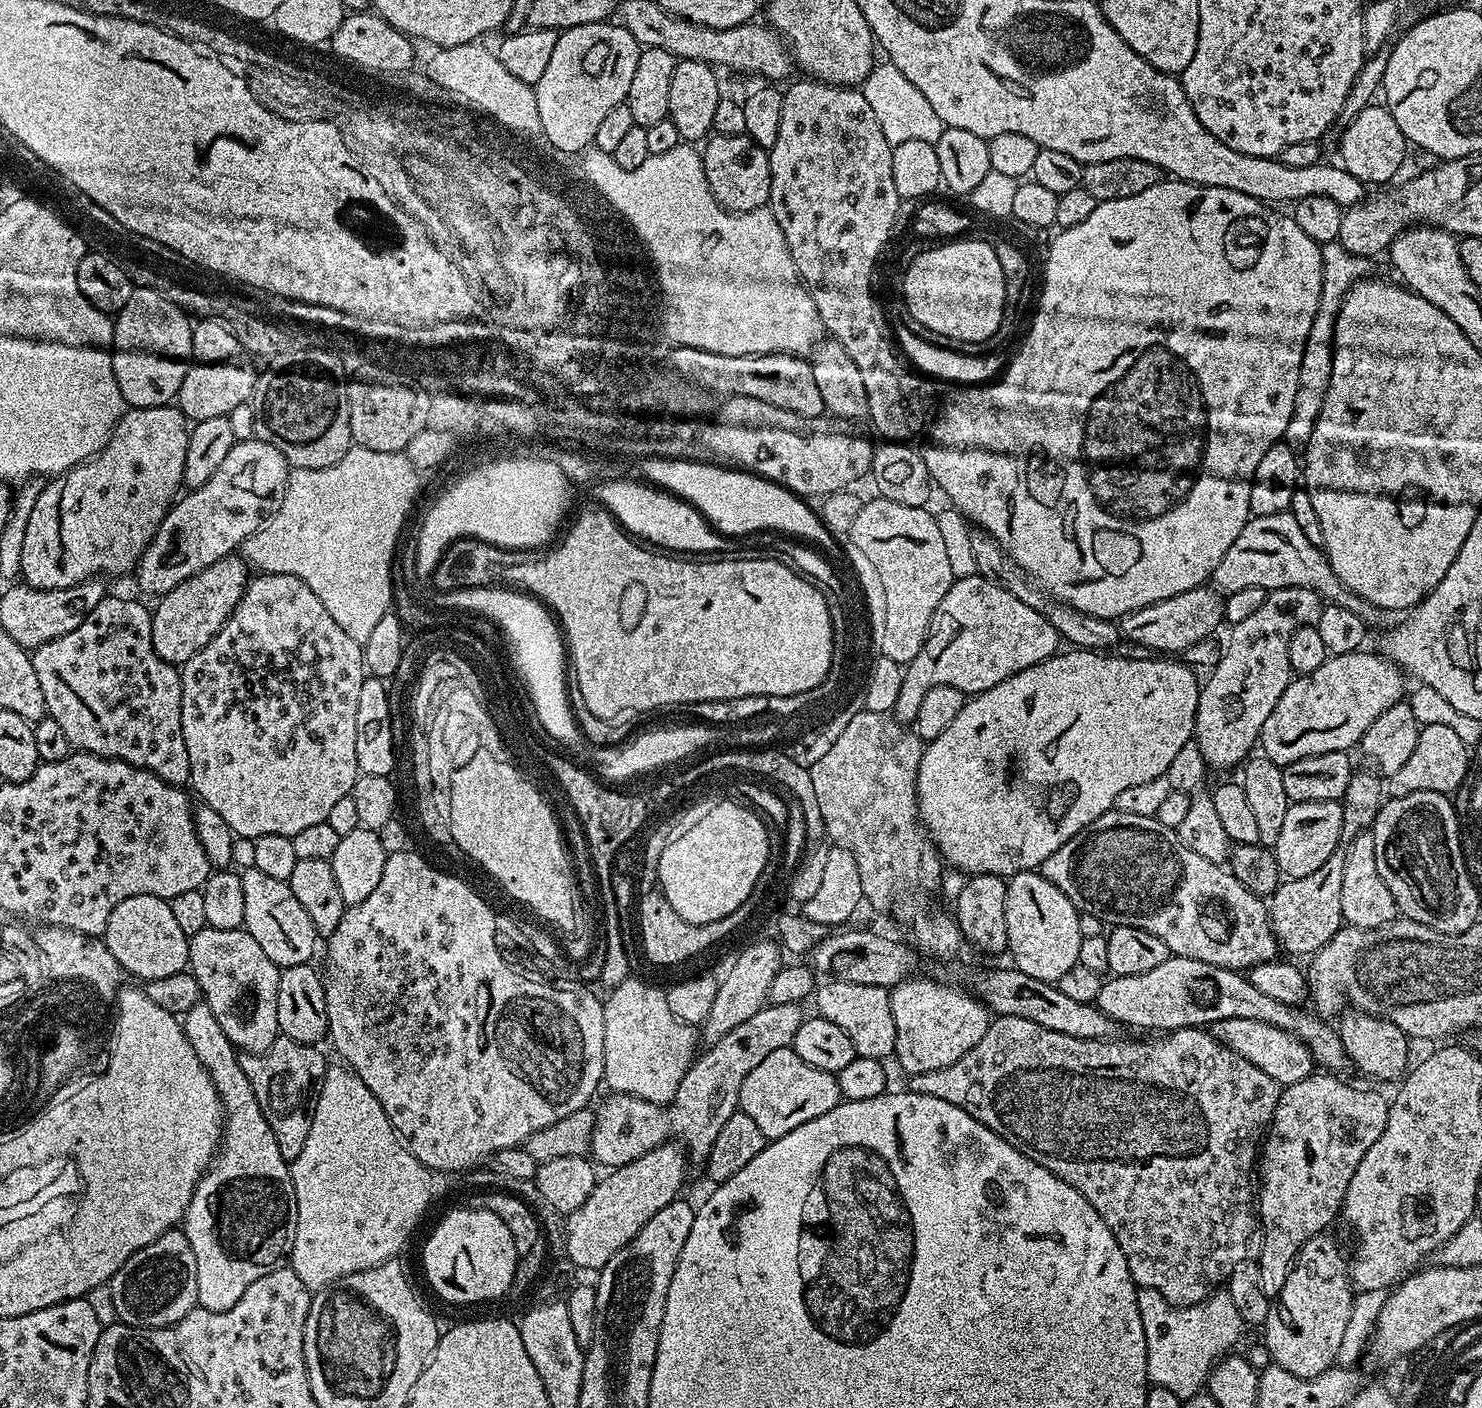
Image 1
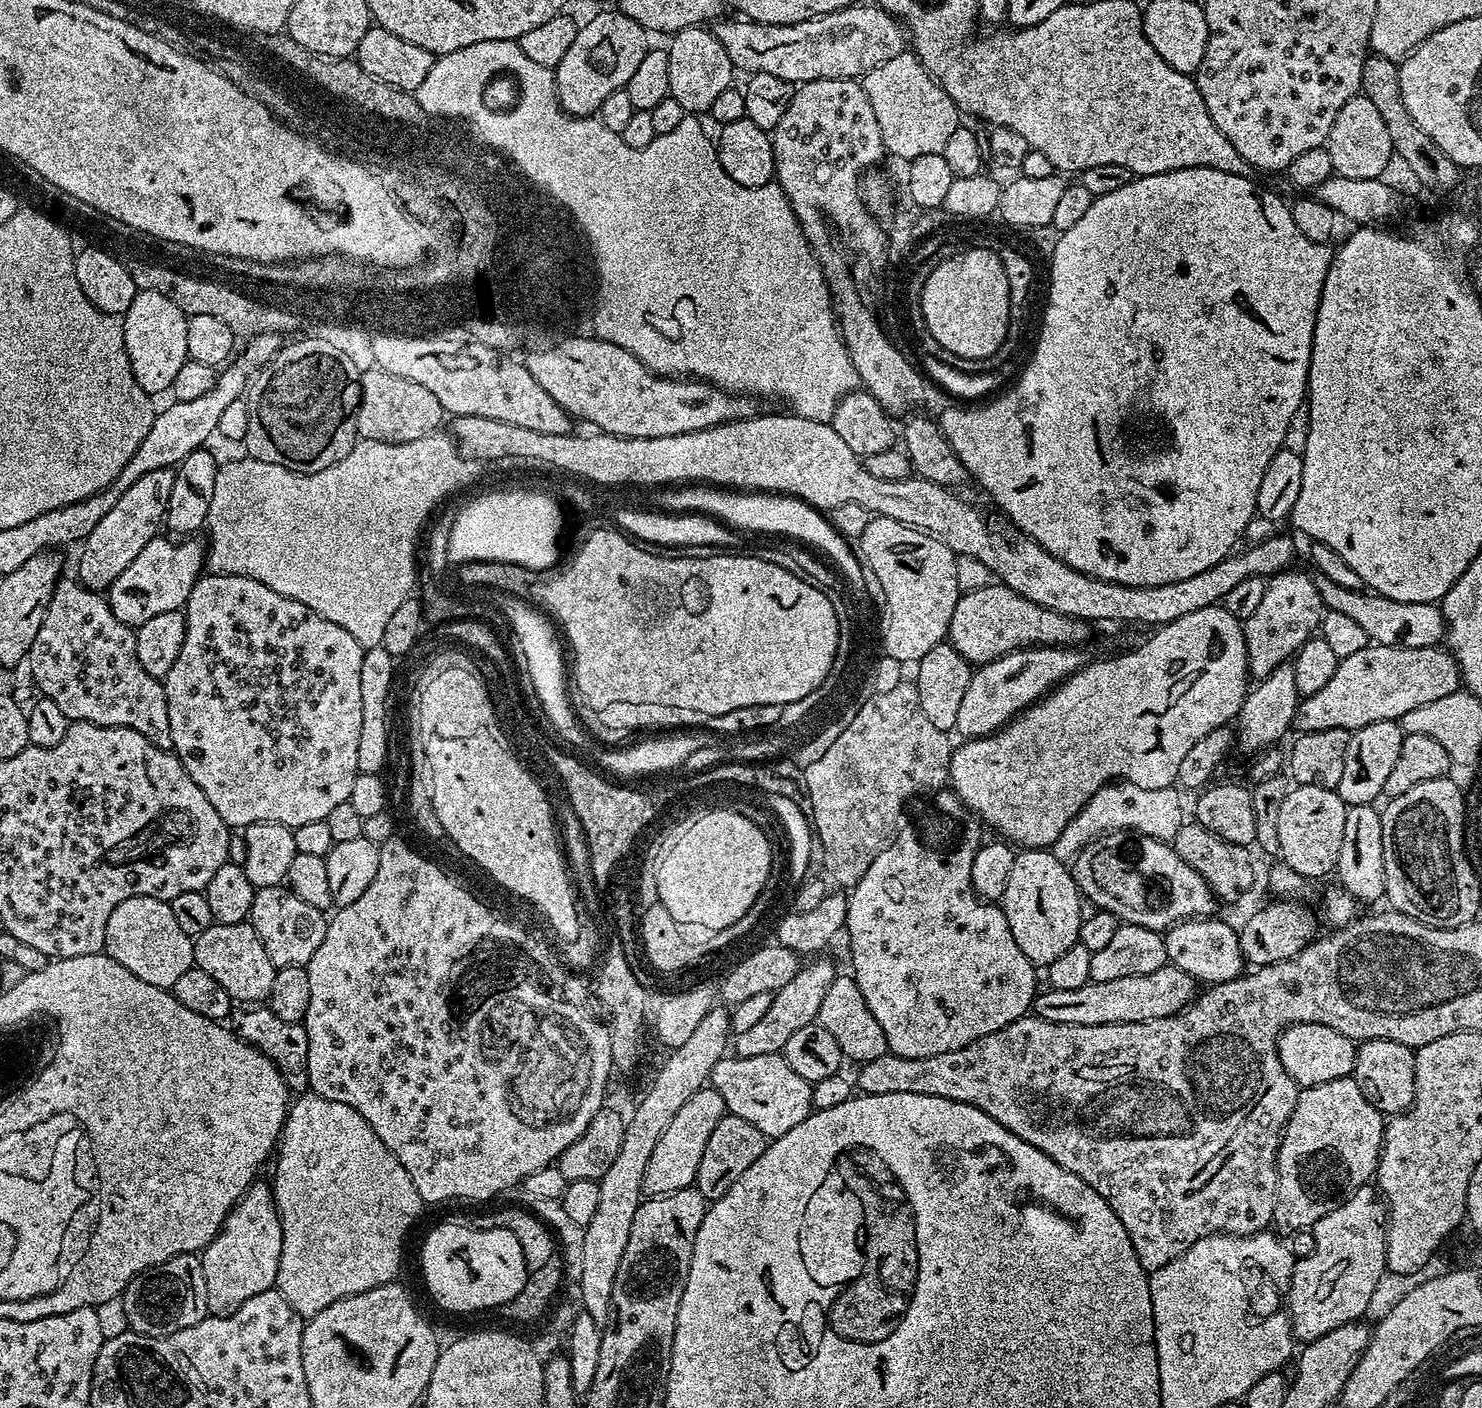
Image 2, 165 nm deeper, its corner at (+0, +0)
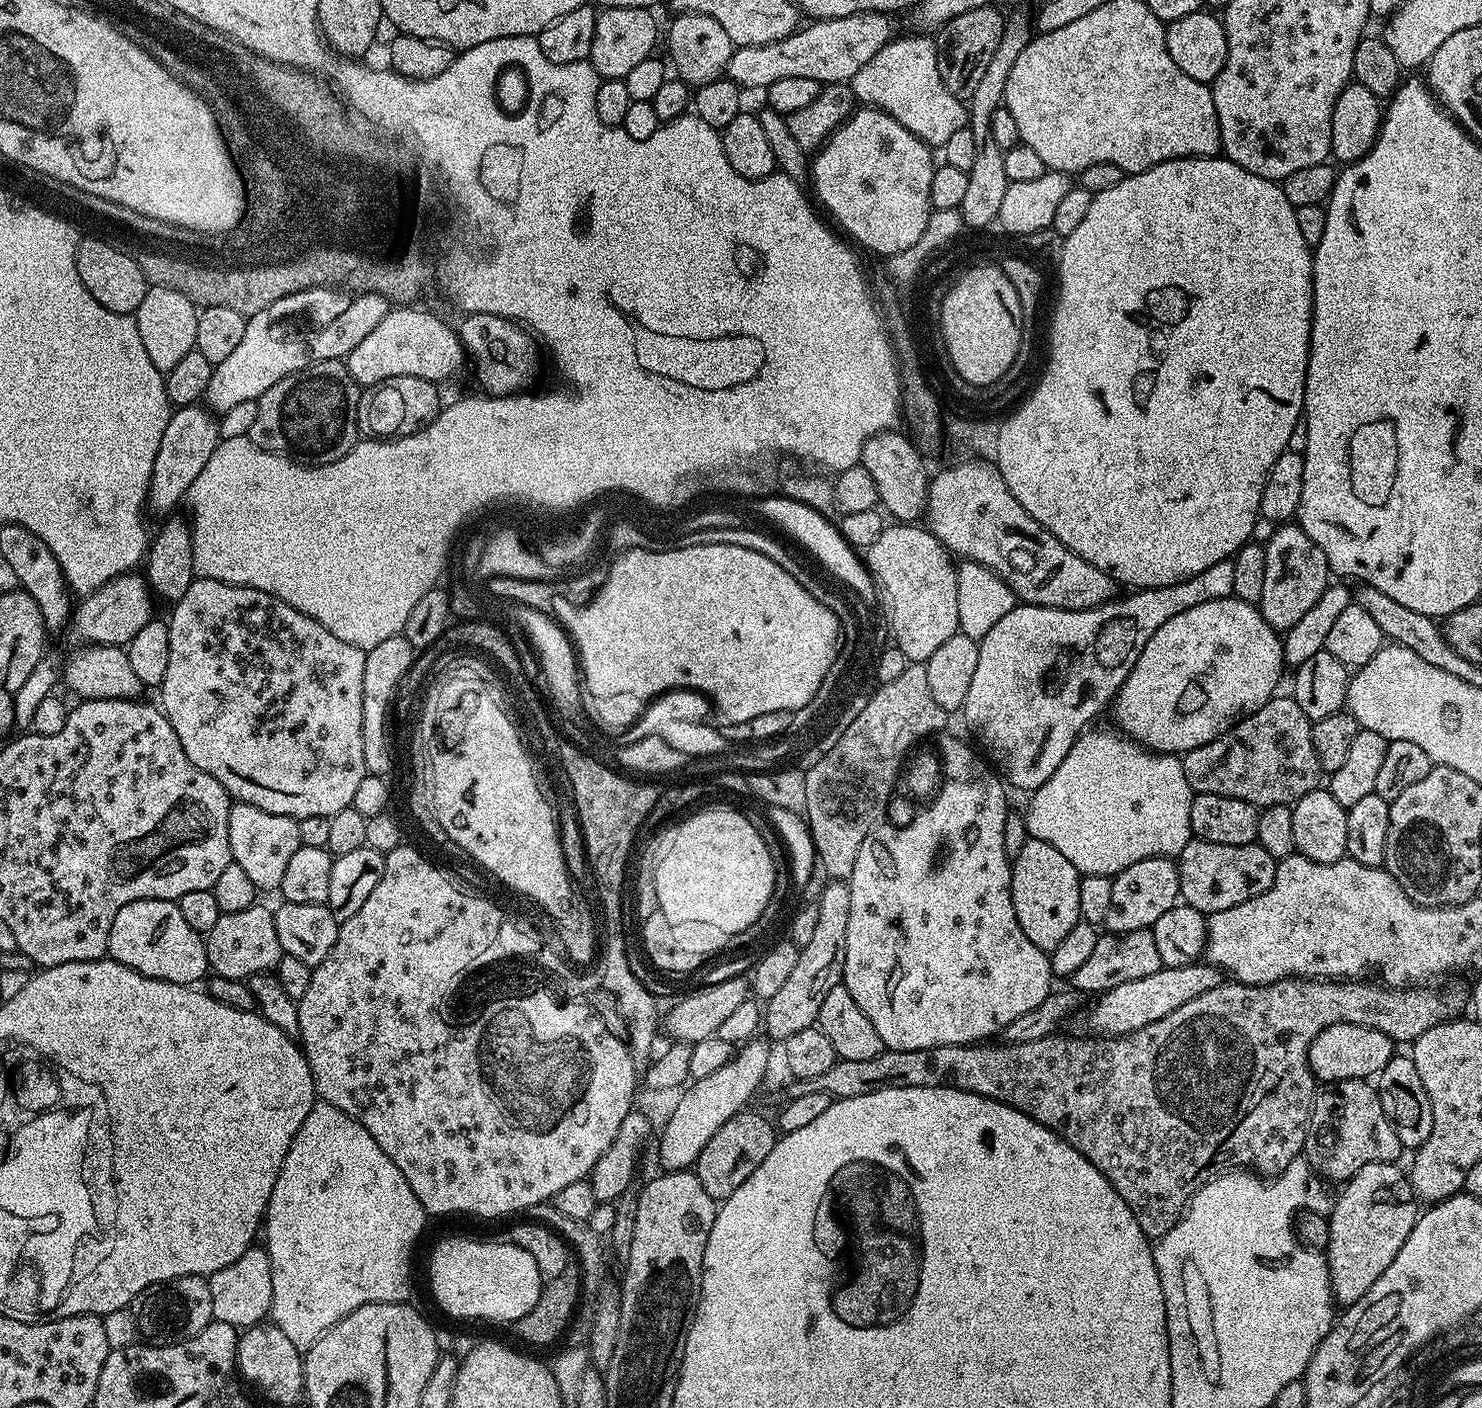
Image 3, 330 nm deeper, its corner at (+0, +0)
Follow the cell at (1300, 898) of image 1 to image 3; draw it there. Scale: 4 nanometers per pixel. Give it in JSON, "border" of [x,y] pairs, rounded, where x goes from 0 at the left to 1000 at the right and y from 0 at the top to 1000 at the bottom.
{"border":[[[814,683],[791,688],[783,686],[781,690],[773,695],[757,697],[757,700],[752,700],[752,703],[742,705],[739,708],[740,714],[734,719],[733,732],[742,737],[758,736],[761,733],[769,732],[771,729],[776,729],[776,726],[781,726],[781,723],[787,723],[787,720],[795,717],[795,714],[800,714],[803,709],[808,709],[808,706],[819,703],[819,701],[827,697],[826,689]]]}

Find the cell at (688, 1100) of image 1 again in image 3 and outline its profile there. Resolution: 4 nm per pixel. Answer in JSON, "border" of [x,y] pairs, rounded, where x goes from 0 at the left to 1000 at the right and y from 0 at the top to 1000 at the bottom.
{"border":[[[561,625],[555,632],[552,639],[552,655],[549,658],[549,663],[547,669],[540,673],[540,680],[536,685],[536,690],[530,698],[526,702],[517,712],[514,719],[514,730],[522,739],[528,740],[533,734],[538,734],[538,732],[544,732],[550,728],[552,717],[557,706],[563,703],[570,695],[570,684],[571,683],[571,657],[574,655],[574,632],[568,625]]]}

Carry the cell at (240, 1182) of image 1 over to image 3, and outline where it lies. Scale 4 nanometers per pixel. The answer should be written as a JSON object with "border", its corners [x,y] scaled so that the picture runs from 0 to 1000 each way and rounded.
{"border":[[[177,886],[167,886],[163,893],[161,893],[161,896],[155,896],[155,899],[140,907],[140,911],[142,913],[144,938],[152,939],[156,943],[164,945],[172,943],[184,931],[184,903],[182,893]]]}

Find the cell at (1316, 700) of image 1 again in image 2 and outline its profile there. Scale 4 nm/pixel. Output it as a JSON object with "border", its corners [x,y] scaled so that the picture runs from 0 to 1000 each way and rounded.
{"border":[[[924,457],[922,460],[911,464],[911,467],[906,467],[904,472],[897,481],[897,484],[895,484],[895,487],[892,487],[889,493],[884,493],[878,496],[877,502],[874,504],[873,514],[877,520],[907,517],[913,521],[916,517],[924,516],[924,513],[945,511],[949,507],[951,507],[951,504],[957,504],[957,501],[970,499],[970,496],[976,496],[986,491],[986,489],[985,474],[982,472],[980,464],[974,460],[944,460]]]}

